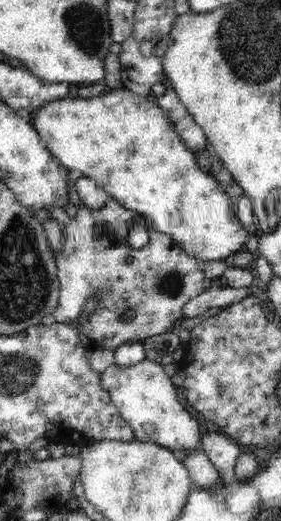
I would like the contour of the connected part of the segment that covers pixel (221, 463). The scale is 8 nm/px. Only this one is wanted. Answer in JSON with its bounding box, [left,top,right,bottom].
[203,432,243,479]

